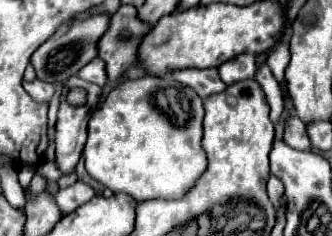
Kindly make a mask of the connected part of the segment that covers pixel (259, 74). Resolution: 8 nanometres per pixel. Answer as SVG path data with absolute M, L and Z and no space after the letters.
M262 63L262 65L258 67L258 71L256 71L256 77L254 77L254 79L260 83L260 87L262 87L262 89L264 89L264 93L266 93L266 99L268 99L270 109L272 109L270 119L272 119L274 123L278 123L278 121L280 121L280 117L282 117L282 113L284 113L284 101L282 101L280 85L278 85L276 77L272 75L272 71L270 71L268 63Z

